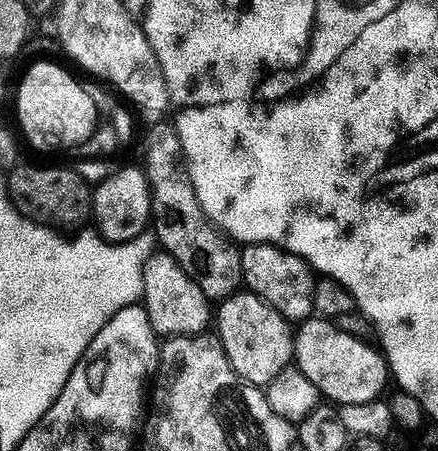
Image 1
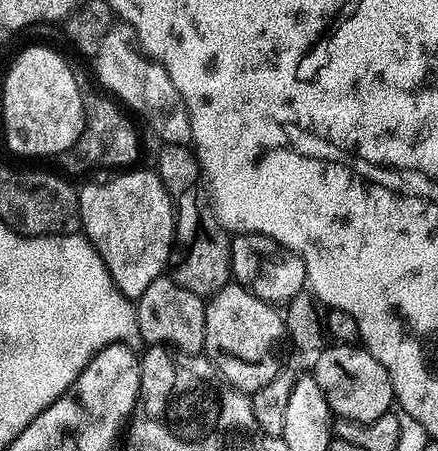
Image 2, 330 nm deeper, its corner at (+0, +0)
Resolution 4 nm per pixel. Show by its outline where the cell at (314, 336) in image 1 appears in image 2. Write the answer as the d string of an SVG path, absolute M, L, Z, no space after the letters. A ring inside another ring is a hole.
M337 344L325 347L315 357L316 365L310 368L318 386L330 406L333 417L354 422L374 422L393 407L394 397L390 374L378 358L371 356L367 348L356 344Z

